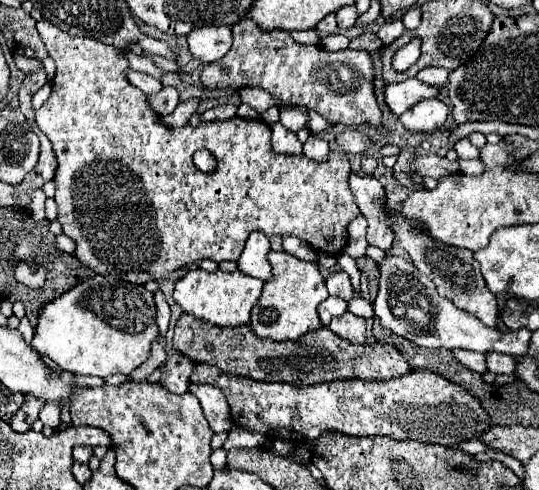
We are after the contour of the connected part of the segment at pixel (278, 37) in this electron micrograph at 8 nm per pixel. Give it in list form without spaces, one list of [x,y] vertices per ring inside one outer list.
[[[242,19],[232,27],[234,43],[230,51],[214,63],[208,63],[202,71],[202,83],[210,89],[242,89],[242,87],[260,87],[268,91],[276,101],[282,105],[304,105],[322,117],[330,119],[332,123],[342,123],[346,127],[360,127],[360,125],[380,125],[382,123],[382,111],[376,103],[374,95],[374,61],[368,51],[354,51],[354,49],[342,49],[342,51],[326,51],[318,45],[300,45],[296,43],[286,31],[274,31],[266,33],[260,31],[258,25],[250,19]]]

